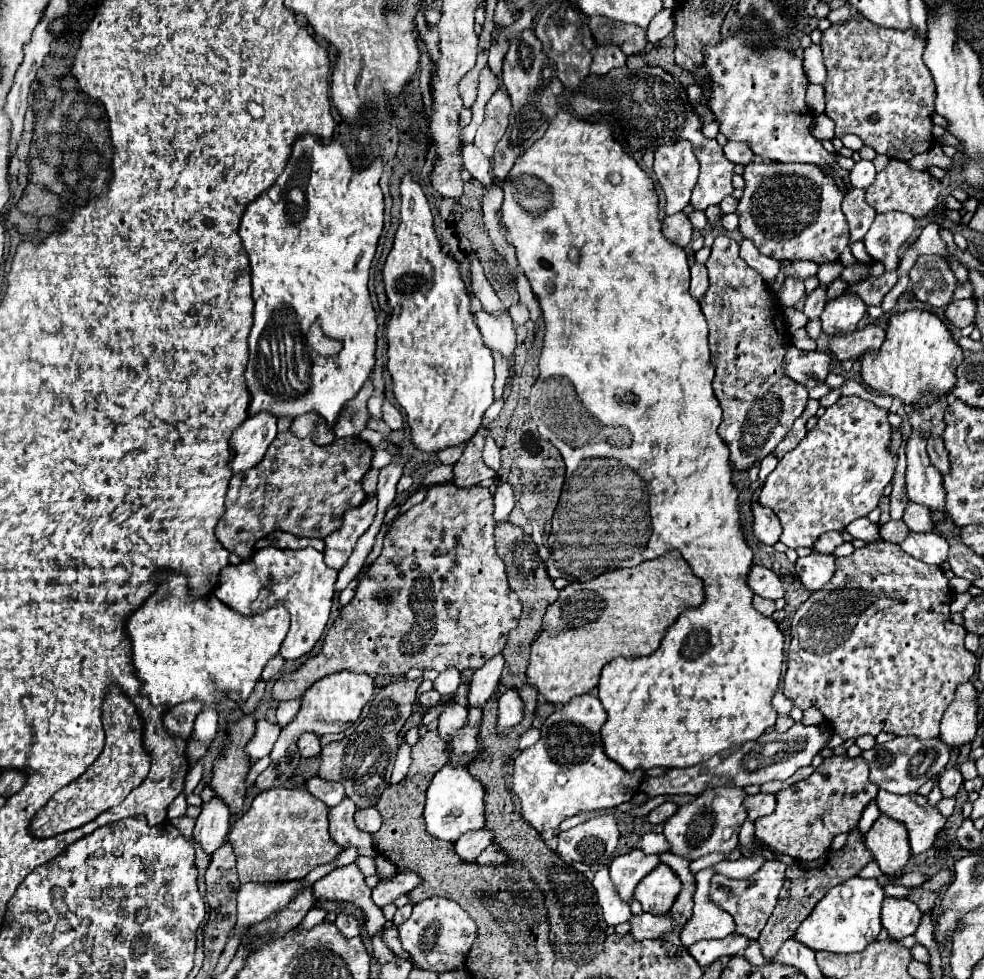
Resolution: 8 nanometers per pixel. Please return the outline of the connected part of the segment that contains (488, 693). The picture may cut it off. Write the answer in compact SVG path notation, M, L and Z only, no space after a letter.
M498 654L474 672L474 678L470 682L470 696L468 696L470 706L484 708L484 704L494 696L494 692L498 688L502 670L504 670L504 658L502 658L502 654Z

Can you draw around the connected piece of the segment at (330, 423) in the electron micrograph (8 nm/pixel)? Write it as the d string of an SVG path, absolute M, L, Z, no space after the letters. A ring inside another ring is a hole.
M302 136L300 140L296 140L294 148L292 148L292 156L284 168L284 172L280 174L280 178L276 180L276 184L280 186L280 202L272 202L268 198L268 194L260 194L244 212L242 222L240 222L240 238L242 244L246 246L248 258L250 258L250 270L252 270L252 298L254 298L254 326L252 332L248 336L248 348L250 348L250 360L244 372L246 378L246 388L250 392L250 406L248 406L248 416L254 416L258 412L270 412L276 418L298 418L304 414L316 414L318 418L324 420L324 424L332 430L338 422L338 416L342 414L344 406L348 404L348 400L352 400L358 390L366 384L366 380L370 380L370 374L374 370L376 364L376 312L372 308L370 302L370 292L368 292L368 270L372 264L372 258L376 254L376 246L378 246L378 238L384 226L384 200L382 200L382 190L378 186L378 180L382 176L382 160L376 158L368 168L364 170L354 170L342 144L332 140L330 144L322 144L316 136ZM312 324L320 324L322 332L330 338L338 338L338 342L342 342L342 350L332 356L332 358L324 358L318 352L314 352L308 342L306 342L306 332Z

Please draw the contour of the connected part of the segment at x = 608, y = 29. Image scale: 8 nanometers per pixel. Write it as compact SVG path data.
M592 16L588 22L596 44L618 44L618 48L622 48L622 52L626 56L632 54L640 54L644 52L648 38L646 38L646 30L634 26L634 24L624 24L624 22L616 22L604 16Z

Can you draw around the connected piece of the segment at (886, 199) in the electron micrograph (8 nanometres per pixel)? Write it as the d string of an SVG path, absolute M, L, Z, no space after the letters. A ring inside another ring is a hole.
M890 160L888 168L878 172L876 180L866 190L866 202L878 214L898 210L898 212L906 212L906 214L910 214L914 218L930 214L930 210L938 206L940 196L942 196L942 184L938 180L934 180L932 174L928 174L926 170L924 172L910 170L902 160Z

